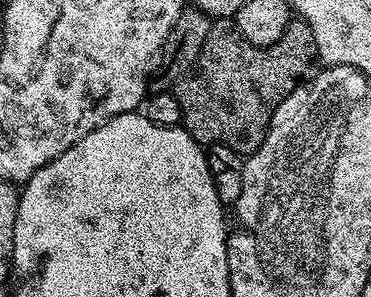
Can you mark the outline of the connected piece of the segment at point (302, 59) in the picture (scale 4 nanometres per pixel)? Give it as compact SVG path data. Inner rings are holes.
M298 17L292 18L291 24L285 29L285 37L281 37L277 45L268 47L249 45L249 41L245 41L245 37L241 37L238 31L222 31L219 27L222 26L212 26L197 61L176 82L180 83L173 87L173 93L177 97L177 105L181 105L182 126L200 145L220 143L246 157L258 151L265 141L267 130L271 128L281 101L285 101L289 93L310 83L319 74L321 60L317 53L317 41L313 41L313 29L304 19Z

